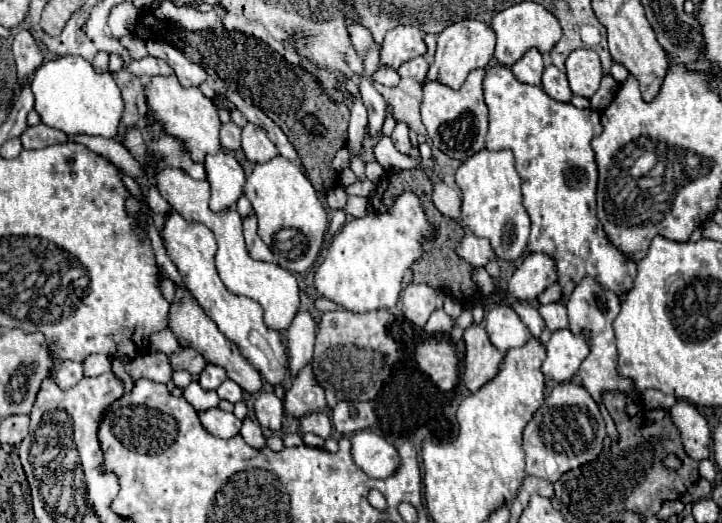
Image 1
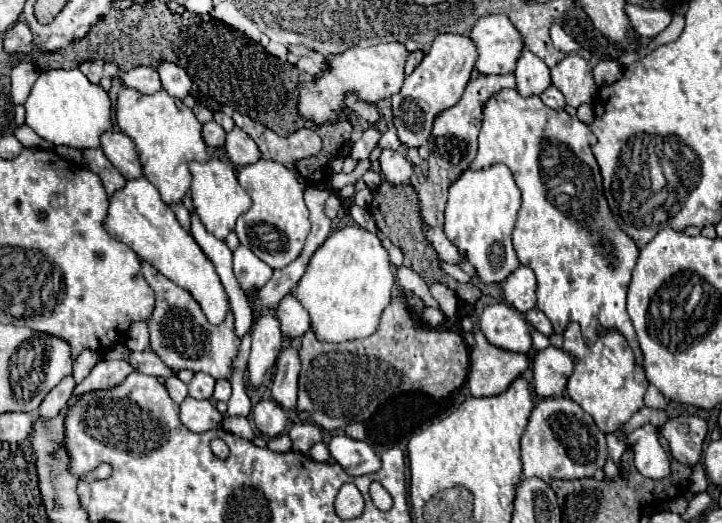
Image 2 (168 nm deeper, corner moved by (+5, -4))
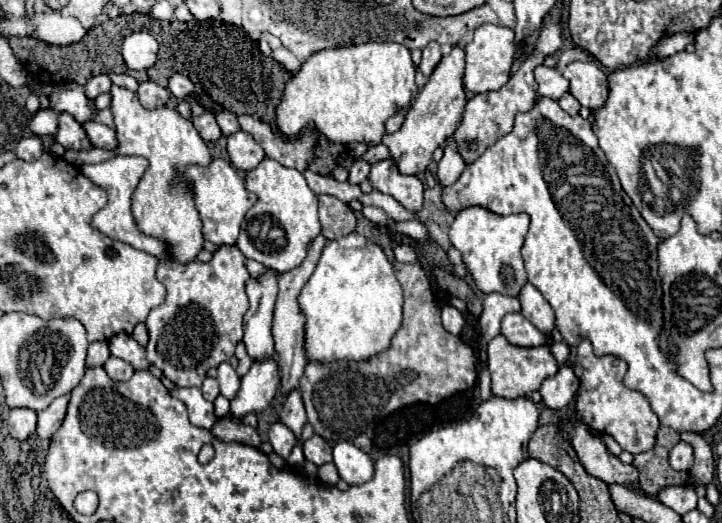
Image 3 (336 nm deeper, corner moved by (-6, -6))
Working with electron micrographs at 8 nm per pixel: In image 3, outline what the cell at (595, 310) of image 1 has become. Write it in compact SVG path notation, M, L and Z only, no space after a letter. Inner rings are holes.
M582 340L576 348L576 360L582 366L582 384L580 384L580 396L578 396L578 412L582 414L582 420L596 432L612 436L622 450L634 454L646 452L656 442L656 432L660 422L656 420L656 414L652 412L648 400L640 396L640 392L632 392L630 388L624 388L622 378L628 370L628 364L616 356L602 356L598 358L592 352L592 344L588 340Z

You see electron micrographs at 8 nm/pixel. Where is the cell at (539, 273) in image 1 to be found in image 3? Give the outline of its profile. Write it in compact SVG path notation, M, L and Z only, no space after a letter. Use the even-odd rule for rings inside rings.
M526 284L520 292L520 304L522 304L522 314L524 318L528 318L542 334L550 336L552 330L556 328L554 326L554 310L552 306L544 300L544 296L532 288L532 284Z

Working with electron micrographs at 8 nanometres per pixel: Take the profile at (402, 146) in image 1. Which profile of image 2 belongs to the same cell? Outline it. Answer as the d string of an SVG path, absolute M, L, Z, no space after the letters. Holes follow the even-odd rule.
M383 150L381 156L381 172L391 184L407 184L411 174L413 174L413 164L399 152L395 150Z

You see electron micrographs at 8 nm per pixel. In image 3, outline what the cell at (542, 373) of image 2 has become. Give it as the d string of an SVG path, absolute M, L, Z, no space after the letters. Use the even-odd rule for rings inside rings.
M560 366L558 374L548 378L542 388L542 402L552 408L552 410L562 410L570 404L570 400L574 398L578 390L578 378L574 376L574 370L568 366Z

